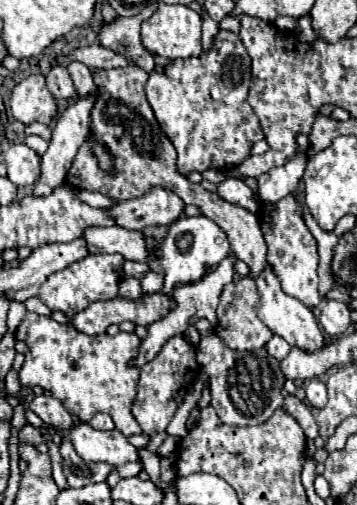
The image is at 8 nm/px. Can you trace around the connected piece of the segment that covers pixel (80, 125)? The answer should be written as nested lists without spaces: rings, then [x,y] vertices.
[[[88,94],[88,96],[78,96],[76,100],[72,100],[66,110],[56,118],[54,126],[52,126],[52,138],[50,138],[50,146],[46,150],[46,154],[42,156],[42,174],[38,178],[38,184],[34,184],[32,188],[32,196],[46,196],[50,194],[56,186],[64,184],[64,176],[78,152],[78,148],[82,146],[82,142],[86,140],[88,132],[90,132],[90,110],[96,102],[96,94]]]

